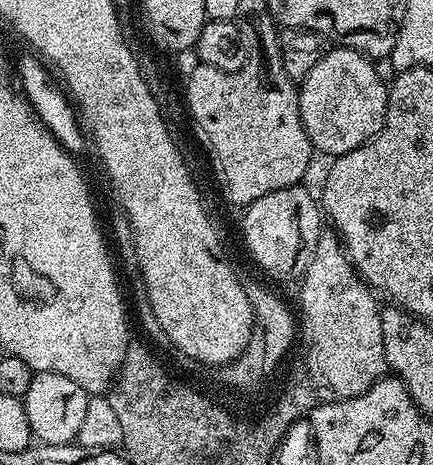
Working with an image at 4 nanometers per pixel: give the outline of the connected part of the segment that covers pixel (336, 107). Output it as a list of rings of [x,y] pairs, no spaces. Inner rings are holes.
[[[336,46],[318,60],[303,82],[299,83],[300,115],[308,133],[308,139],[317,151],[339,156],[356,150],[384,126],[388,107],[388,86],[380,79],[373,59],[349,50],[347,46]]]

